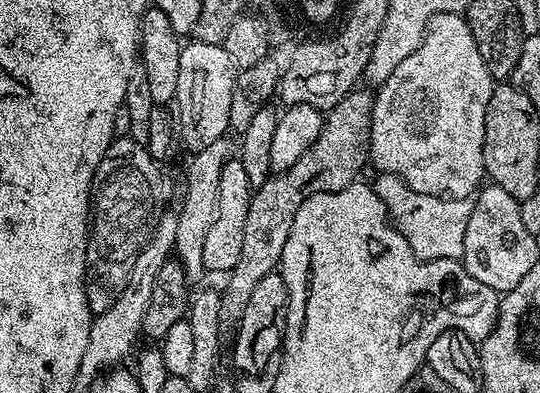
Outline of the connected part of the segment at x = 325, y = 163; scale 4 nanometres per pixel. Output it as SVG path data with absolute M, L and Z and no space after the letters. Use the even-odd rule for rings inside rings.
M357 88L342 96L342 100L324 114L322 132L318 132L318 140L310 144L310 149L291 168L286 168L286 172L272 174L266 184L253 189L250 212L246 212L242 252L238 255L238 264L234 264L227 275L228 283L220 290L220 320L225 327L232 328L239 323L258 280L270 276L279 267L282 248L286 248L286 239L290 237L290 224L294 224L294 212L298 212L310 196L346 188L361 177L360 169L369 165L373 97L373 91L368 88Z

